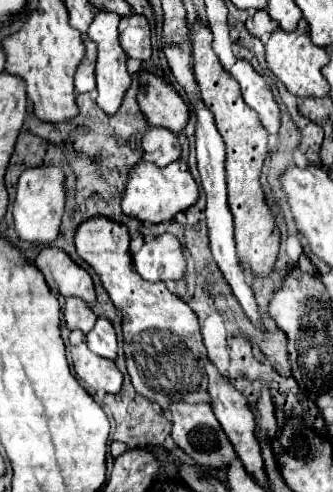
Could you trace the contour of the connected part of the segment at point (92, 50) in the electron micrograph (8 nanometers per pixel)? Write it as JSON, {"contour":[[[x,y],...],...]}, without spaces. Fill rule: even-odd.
{"contour":[[[83,38],[83,44],[87,48],[85,58],[81,60],[77,74],[75,74],[75,88],[77,92],[91,92],[95,90],[95,58],[97,58],[97,46],[91,38]]]}

